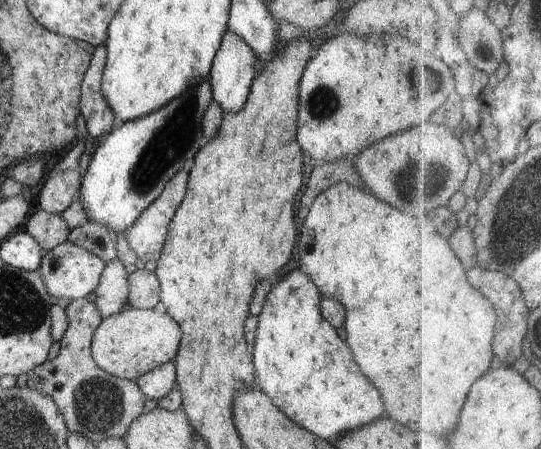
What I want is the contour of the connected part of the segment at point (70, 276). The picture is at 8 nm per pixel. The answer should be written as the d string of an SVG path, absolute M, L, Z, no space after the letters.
M67 240L46 251L42 257L41 265L36 271L40 274L50 295L56 296L58 299L68 298L68 300L73 301L84 298L90 292L95 291L105 263L99 256Z

